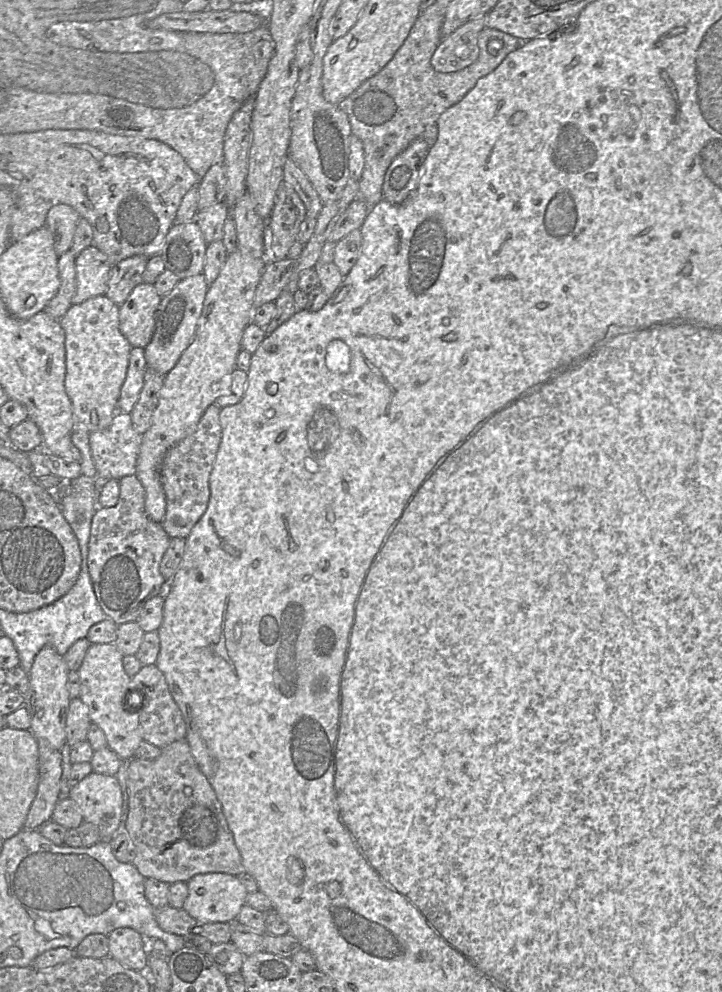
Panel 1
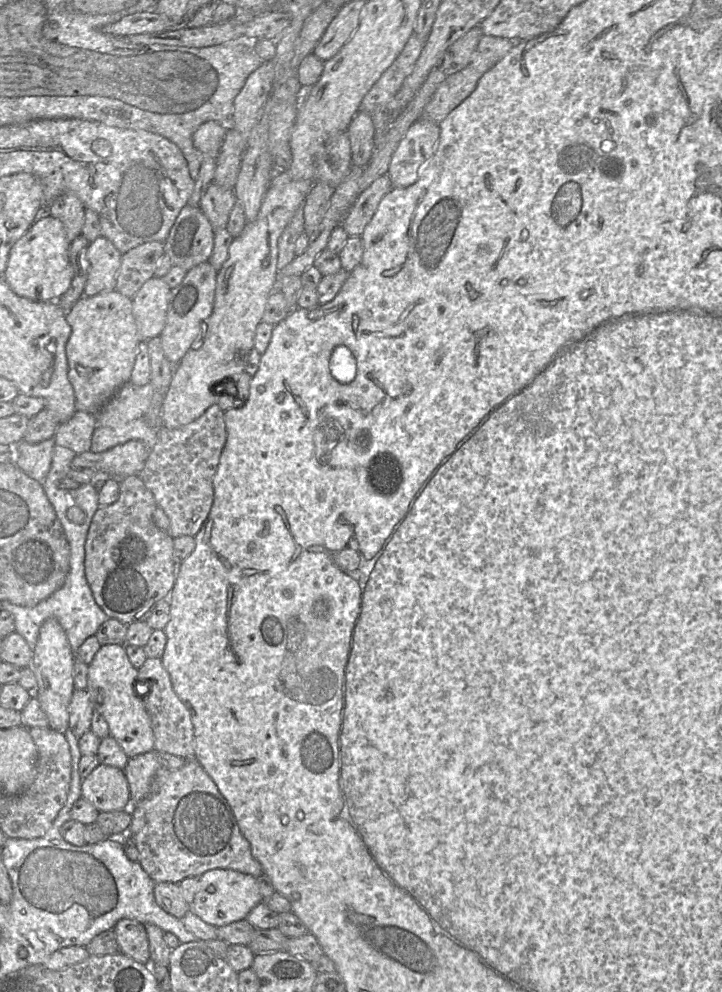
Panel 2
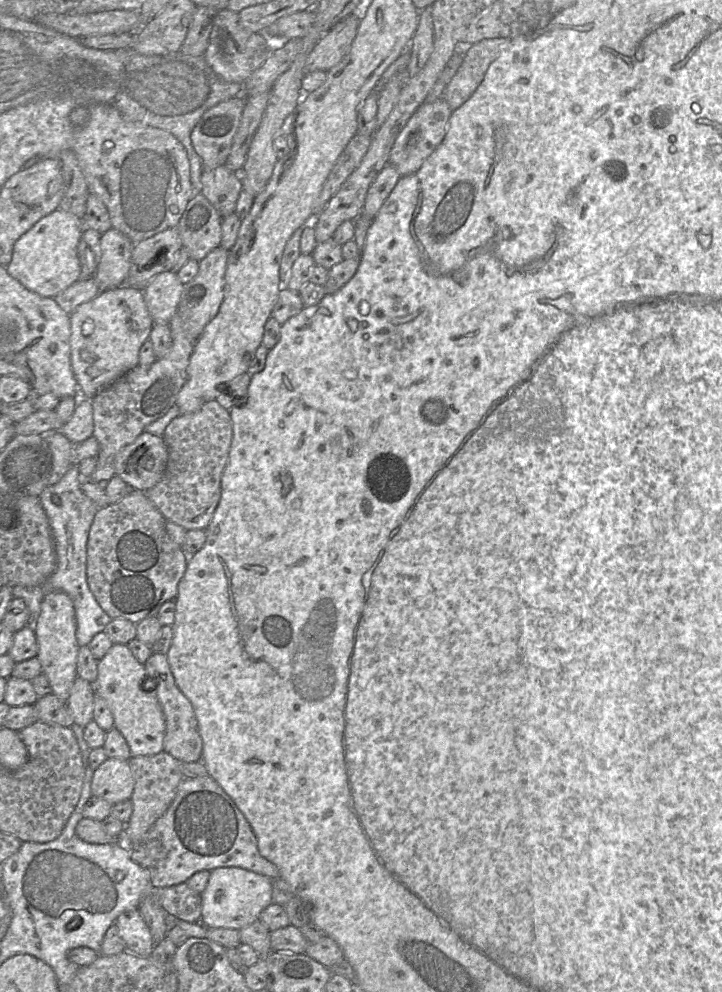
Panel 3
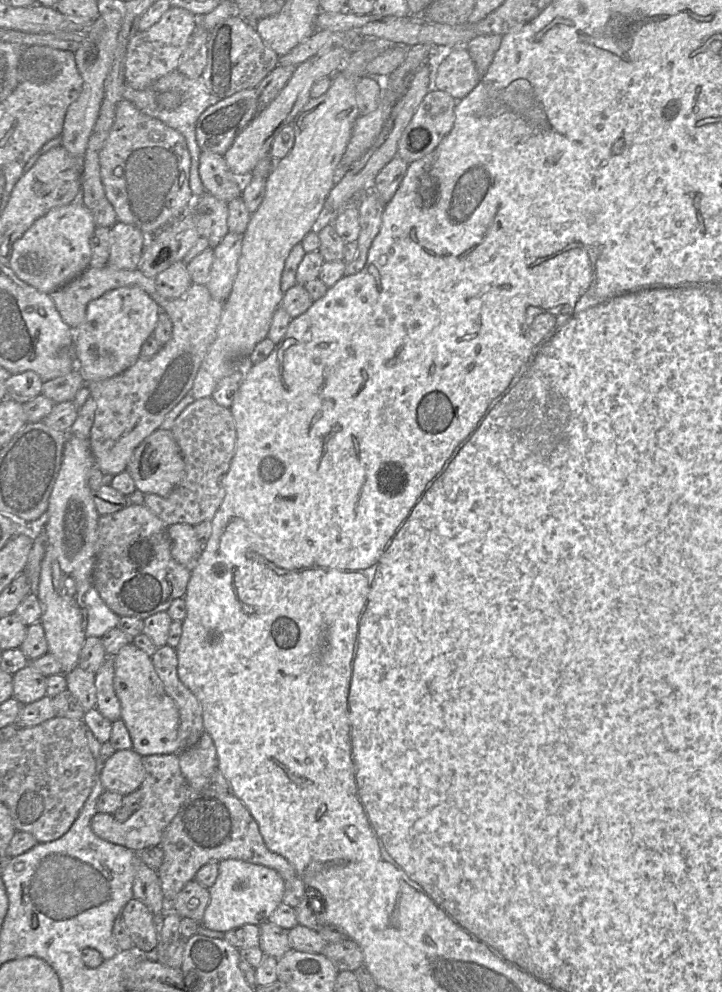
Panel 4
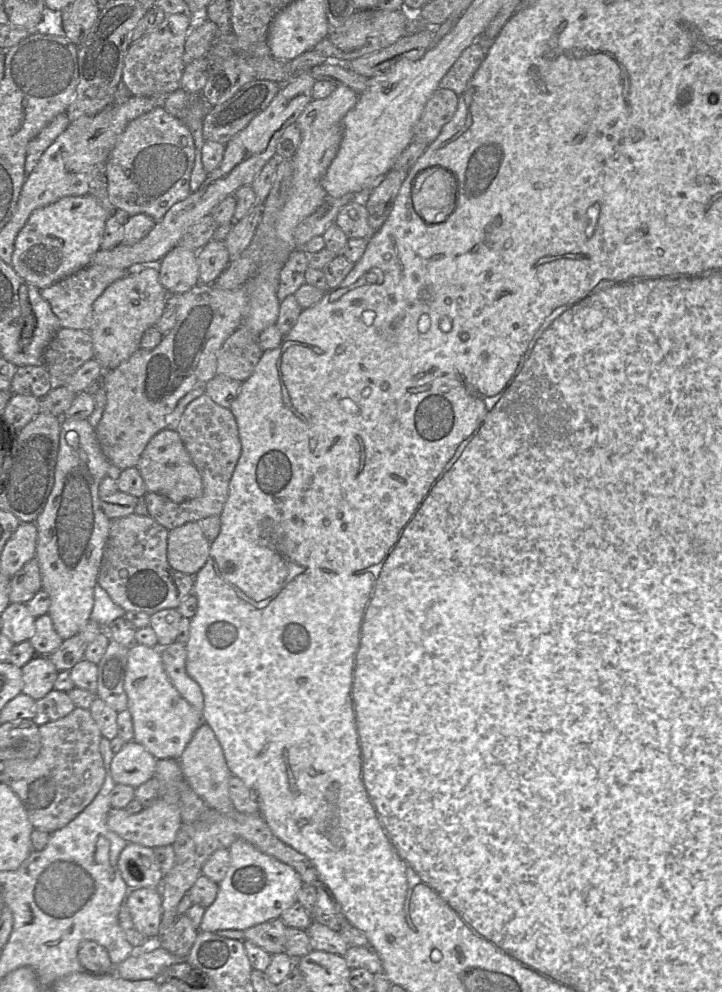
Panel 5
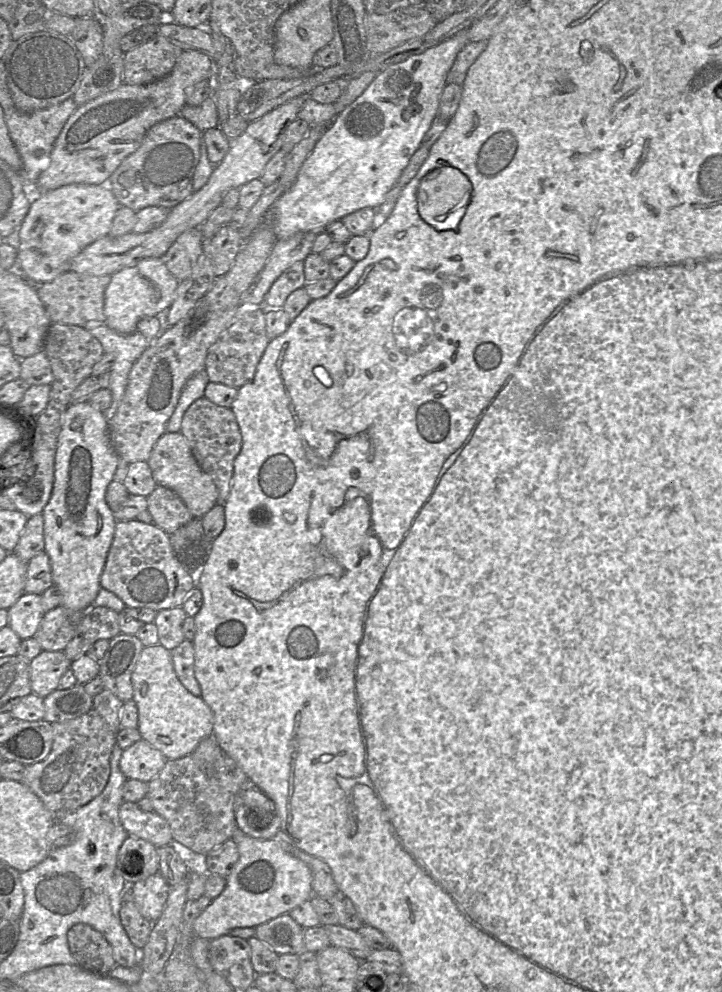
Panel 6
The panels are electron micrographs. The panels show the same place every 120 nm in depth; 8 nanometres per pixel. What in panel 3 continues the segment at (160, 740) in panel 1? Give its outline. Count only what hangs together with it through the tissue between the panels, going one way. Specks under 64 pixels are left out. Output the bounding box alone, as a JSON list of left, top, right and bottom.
[144,653,203,762]

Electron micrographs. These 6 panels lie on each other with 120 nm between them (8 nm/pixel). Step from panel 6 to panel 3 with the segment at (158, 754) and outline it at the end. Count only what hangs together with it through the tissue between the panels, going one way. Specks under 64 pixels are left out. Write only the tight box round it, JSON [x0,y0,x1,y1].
[91,758,134,805]

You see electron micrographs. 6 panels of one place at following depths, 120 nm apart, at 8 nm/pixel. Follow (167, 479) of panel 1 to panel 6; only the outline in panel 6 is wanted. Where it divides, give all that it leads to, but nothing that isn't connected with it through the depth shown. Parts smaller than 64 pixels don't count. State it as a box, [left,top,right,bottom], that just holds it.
[147,397,242,534]

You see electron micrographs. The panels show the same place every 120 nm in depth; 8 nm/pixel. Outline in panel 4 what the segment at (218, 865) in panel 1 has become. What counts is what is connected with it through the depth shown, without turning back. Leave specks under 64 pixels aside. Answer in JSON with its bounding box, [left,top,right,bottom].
[157,789,295,903]

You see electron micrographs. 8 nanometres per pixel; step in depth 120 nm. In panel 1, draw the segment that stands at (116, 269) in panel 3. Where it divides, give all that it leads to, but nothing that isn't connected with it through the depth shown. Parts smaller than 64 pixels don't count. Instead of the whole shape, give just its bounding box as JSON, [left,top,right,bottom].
[72,245,112,304]

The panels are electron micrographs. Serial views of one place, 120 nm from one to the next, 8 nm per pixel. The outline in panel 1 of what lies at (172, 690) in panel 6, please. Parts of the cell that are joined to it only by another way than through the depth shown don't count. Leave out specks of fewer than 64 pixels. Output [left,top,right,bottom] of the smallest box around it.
[80,644,143,760]

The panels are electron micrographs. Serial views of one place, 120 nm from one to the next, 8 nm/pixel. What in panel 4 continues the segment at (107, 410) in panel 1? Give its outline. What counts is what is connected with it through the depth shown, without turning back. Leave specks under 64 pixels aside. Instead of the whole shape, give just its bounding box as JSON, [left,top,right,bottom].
[74,287,161,383]

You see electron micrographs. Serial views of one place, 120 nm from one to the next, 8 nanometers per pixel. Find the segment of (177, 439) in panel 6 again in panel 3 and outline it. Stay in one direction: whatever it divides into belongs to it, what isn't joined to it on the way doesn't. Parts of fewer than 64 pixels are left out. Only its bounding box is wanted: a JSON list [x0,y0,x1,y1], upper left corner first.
[115,432,168,492]

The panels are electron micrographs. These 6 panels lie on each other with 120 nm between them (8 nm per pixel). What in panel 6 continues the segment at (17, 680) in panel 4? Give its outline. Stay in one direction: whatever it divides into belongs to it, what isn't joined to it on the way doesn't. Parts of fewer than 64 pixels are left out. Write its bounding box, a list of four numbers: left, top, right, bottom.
[29,650,70,698]

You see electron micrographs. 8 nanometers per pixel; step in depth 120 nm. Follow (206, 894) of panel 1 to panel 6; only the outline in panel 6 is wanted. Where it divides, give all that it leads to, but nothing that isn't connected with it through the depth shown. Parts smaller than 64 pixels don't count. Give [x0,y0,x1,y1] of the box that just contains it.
[193,824,313,940]

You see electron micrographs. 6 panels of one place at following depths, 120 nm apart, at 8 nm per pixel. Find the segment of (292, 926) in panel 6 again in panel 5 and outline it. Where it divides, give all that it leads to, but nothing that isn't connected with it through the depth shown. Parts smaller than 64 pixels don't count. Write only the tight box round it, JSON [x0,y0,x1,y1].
[244,918,287,955]

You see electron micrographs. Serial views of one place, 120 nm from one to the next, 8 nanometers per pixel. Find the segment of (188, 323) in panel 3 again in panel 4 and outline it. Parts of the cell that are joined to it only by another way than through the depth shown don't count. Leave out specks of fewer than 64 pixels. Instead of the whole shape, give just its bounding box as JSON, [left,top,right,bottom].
[205,232,243,302]

